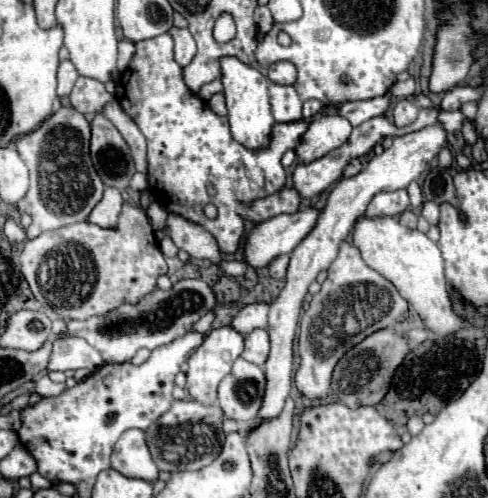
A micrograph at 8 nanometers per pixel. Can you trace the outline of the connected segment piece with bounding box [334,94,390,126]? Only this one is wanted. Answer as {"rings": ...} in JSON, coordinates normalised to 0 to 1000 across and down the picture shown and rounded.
{"rings":[[[787,189],[783,197],[762,197],[746,205],[709,205],[684,225],[705,233],[721,253],[738,253],[742,245],[766,233],[783,233],[795,221],[795,213],[799,213],[799,189]]]}

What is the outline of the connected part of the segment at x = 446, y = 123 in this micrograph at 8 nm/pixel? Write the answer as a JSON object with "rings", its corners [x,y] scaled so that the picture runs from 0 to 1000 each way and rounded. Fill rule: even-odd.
{"rings":[[[934,221],[934,225],[902,225],[902,249],[918,261],[918,265],[934,265],[934,261],[943,261],[947,257],[947,249],[951,249],[951,229],[943,225],[943,221]]]}

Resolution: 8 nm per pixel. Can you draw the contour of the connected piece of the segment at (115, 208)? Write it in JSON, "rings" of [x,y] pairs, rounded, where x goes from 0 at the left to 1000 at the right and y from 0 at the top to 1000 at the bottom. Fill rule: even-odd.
{"rings":[[[217,378],[209,402],[193,414],[193,422],[184,426],[176,446],[189,446],[189,450],[197,450],[205,458],[238,458],[250,414],[254,414],[254,402],[250,402],[246,382]]]}

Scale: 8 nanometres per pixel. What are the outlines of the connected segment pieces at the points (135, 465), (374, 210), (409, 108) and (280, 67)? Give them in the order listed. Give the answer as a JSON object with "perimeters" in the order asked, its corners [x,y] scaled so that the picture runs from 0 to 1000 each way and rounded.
{"perimeters":[[[[270,859],[246,876],[230,912],[230,940],[262,960],[283,960],[299,968],[324,964],[328,944],[307,916],[295,863]]],[[[807,382],[807,386],[779,386],[762,398],[750,422],[750,438],[787,438],[787,434],[811,434],[840,418],[836,386],[832,382]]],[[[816,201],[811,213],[807,213],[807,249],[811,253],[836,253],[852,241],[857,233],[857,213],[844,205],[844,201]]],[[[566,124],[549,137],[549,161],[561,169],[602,169],[607,137],[594,124]]]]}

